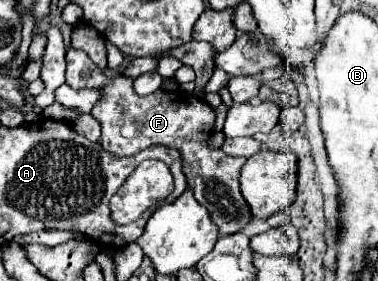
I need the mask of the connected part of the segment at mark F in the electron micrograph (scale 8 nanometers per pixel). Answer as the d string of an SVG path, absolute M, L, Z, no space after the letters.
M77 48L67 50L67 84L71 88L97 88L101 90L101 100L91 110L101 122L103 134L101 134L101 146L109 150L115 156L133 156L139 150L153 146L153 144L165 144L171 148L177 148L183 158L183 174L189 180L189 186L193 188L193 194L197 202L201 202L213 222L217 224L221 236L239 232L249 220L249 206L245 206L245 200L239 190L239 172L245 164L245 158L233 158L227 156L223 150L213 150L207 146L207 138L213 132L215 112L197 96L183 92L183 90L157 90L149 96L139 96L133 90L133 80L125 76L107 76L103 70L99 70L93 60Z

